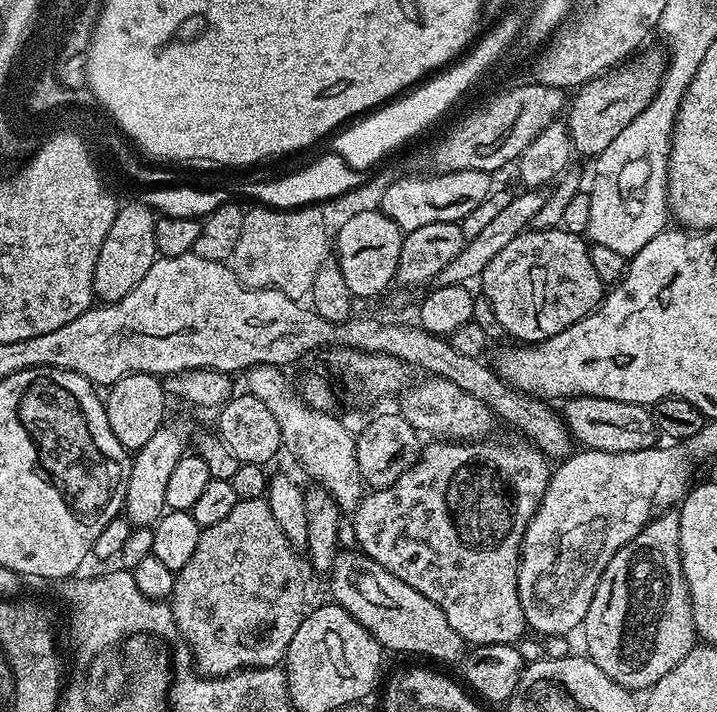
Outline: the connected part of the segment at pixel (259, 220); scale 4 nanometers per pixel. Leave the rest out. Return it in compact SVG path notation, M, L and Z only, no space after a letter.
M249 207L245 211L242 234L238 238L238 246L234 246L234 254L230 261L233 274L247 288L273 288L295 301L307 297L319 267L330 256L330 233L322 222L319 207L290 208L287 211L281 208L252 207L254 208Z

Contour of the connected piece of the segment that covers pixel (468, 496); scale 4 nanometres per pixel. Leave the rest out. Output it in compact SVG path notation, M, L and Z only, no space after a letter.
M428 442L423 445L421 454L394 482L394 486L389 488L378 488L369 491L363 497L360 504L357 505L352 517L352 532L356 535L359 551L378 565L384 566L395 578L400 578L407 585L414 587L419 593L424 594L426 598L434 602L446 614L446 619L453 626L454 630L462 637L465 645L477 646L490 643L506 643L519 645L520 639L523 638L524 632L529 631L528 623L522 610L522 602L516 593L516 575L520 569L520 547L526 534L526 526L534 518L542 498L546 494L546 486L550 475L550 464L543 452L539 448L527 443L504 444L501 448L488 448L484 456L480 456L481 445L476 442Z

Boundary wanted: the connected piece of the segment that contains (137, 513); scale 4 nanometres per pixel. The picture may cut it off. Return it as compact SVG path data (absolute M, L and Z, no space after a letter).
M165 422L158 430L154 430L154 438L150 438L150 442L146 442L146 446L142 446L131 457L123 515L132 526L146 528L155 525L156 521L164 515L166 486L170 482L170 474L174 471L174 466L178 466L178 462L186 454L184 439L187 436L188 432L182 425Z

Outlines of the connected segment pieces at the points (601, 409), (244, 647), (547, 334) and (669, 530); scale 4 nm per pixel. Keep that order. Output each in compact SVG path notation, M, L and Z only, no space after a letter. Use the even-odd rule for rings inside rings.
M569 396L562 404L564 425L577 445L603 452L629 452L657 447L658 429L653 409L634 402L614 402L610 398Z
M264 498L258 500L237 499L234 510L230 510L230 514L226 514L226 518L222 518L222 522L217 522L215 526L201 531L198 547L194 550L190 562L186 562L186 566L182 566L182 570L175 573L170 597L174 622L184 636L184 641L192 648L192 659L197 672L205 676L229 676L231 672L241 672L244 668L271 668L283 661L284 655L288 653L290 638L294 638L294 630L298 630L298 626L306 615L304 572L300 569L300 560L296 556L299 556L297 549L292 547L286 534L282 534L282 526L278 526L278 522L274 522L274 514L270 514L270 506L267 499Z
M562 226L547 228L541 232L525 230L508 243L504 249L498 250L494 258L490 258L490 266L478 278L478 284L484 287L482 296L493 307L494 315L502 322L507 335L516 342L535 342L549 340L554 334L574 326L582 318L586 318L600 305L606 286L598 278L598 270L594 270L594 262L590 262L589 245L583 235L567 232Z
M679 511L661 512L641 532L634 534L634 538L614 554L614 558L610 558L610 566L606 566L594 590L594 602L590 602L590 610L582 625L583 632L590 659L611 680L629 690L652 688L696 647L698 637L692 621L692 599L680 561Z

